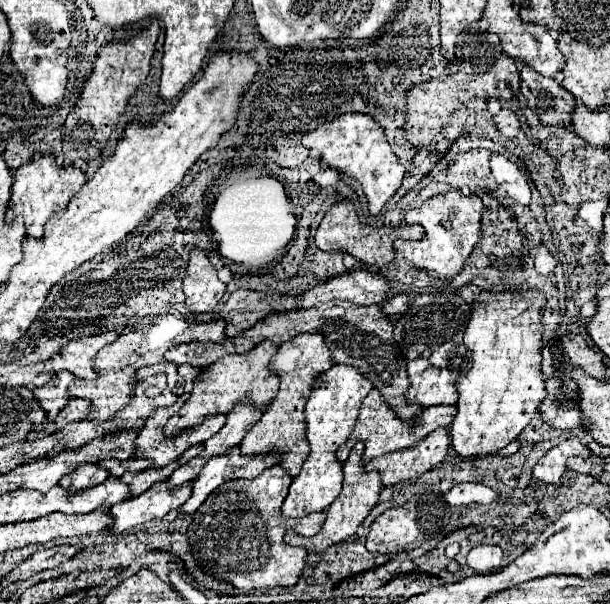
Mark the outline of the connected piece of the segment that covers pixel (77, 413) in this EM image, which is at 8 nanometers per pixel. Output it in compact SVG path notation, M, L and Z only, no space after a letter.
M70 400L70 404L66 404L66 408L62 408L62 412L56 416L54 422L48 422L44 426L44 432L46 434L54 434L56 430L62 430L66 424L70 422L78 422L78 420L84 420L90 412L90 404L86 400Z

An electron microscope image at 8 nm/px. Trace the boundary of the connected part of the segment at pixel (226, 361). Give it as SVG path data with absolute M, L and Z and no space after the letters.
M264 340L262 344L258 344L256 348L252 348L246 354L230 354L230 356L224 356L222 360L216 360L208 368L204 368L202 380L194 380L192 396L182 406L182 412L178 412L176 416L172 416L168 420L168 424L164 428L166 436L172 436L186 428L194 428L212 414L230 412L242 396L250 396L256 406L268 406L274 400L274 396L278 392L278 384L280 384L280 378L270 370L270 358L276 354L276 350L278 350L278 346L274 342Z

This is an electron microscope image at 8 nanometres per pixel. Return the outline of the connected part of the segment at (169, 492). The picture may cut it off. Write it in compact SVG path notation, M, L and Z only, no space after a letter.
M162 480L152 488L148 488L144 494L112 506L110 512L114 516L114 524L110 532L120 534L148 520L164 518L170 510L180 508L188 498L190 498L190 484L168 488L168 480Z

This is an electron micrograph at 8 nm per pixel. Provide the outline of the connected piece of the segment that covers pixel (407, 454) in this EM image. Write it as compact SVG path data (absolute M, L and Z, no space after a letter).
M436 428L432 434L422 438L412 448L374 458L364 468L378 470L386 486L396 486L400 482L414 480L424 472L436 468L446 458L448 444L450 444L450 436L446 428Z

